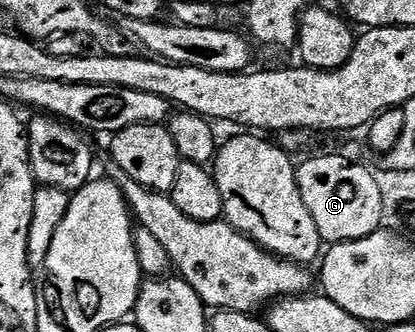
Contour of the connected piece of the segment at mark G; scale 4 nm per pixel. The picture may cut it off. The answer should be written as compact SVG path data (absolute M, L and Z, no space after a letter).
M318 155L315 159L306 159L296 167L298 173L298 188L300 197L304 197L304 205L308 205L308 213L312 213L312 221L316 221L316 229L320 237L330 245L347 243L368 237L383 226L382 211L384 204L381 199L379 186L371 168L361 167L342 155Z

